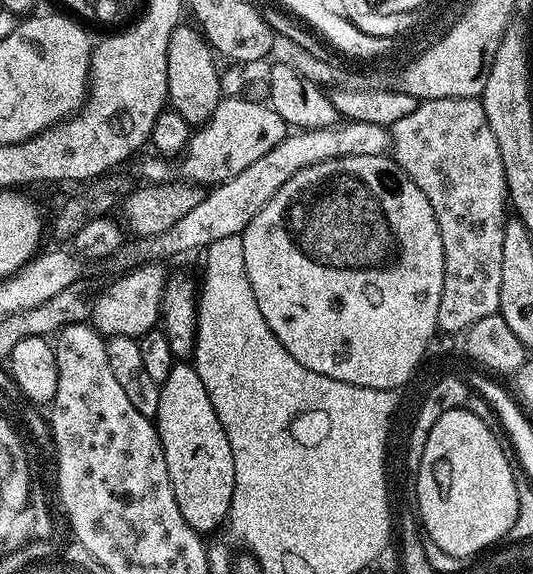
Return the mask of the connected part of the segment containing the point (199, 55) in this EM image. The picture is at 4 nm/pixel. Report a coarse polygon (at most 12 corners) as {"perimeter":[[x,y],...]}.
{"perimeter":[[195,26],[168,41],[167,98],[192,127],[224,94],[213,49]]}

